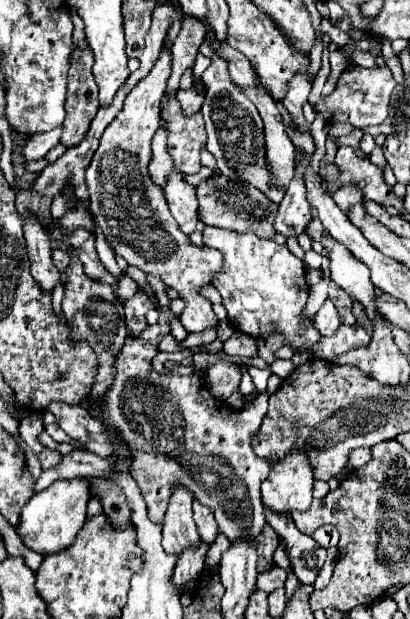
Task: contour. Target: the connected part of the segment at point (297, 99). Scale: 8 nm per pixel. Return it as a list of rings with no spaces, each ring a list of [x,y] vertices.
[[[296,75],[290,83],[290,91],[288,95],[284,97],[284,107],[290,111],[292,119],[294,119],[294,127],[300,131],[300,133],[306,133],[310,135],[310,127],[302,115],[302,105],[308,101],[308,95],[312,91],[312,83],[304,77],[304,75]]]

